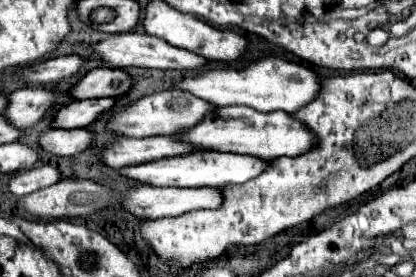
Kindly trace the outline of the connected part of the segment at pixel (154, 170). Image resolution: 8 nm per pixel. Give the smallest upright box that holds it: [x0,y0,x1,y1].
[120,152,266,188]

